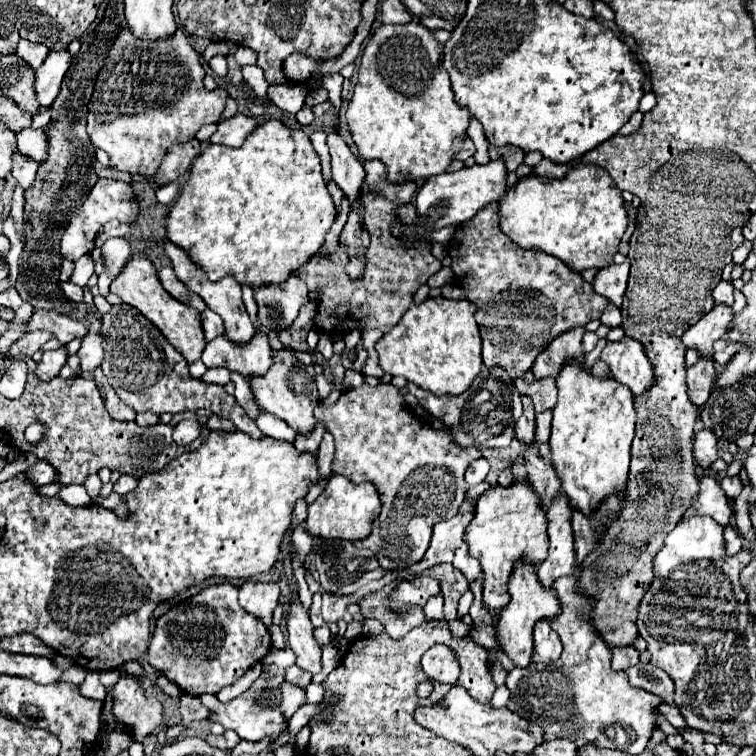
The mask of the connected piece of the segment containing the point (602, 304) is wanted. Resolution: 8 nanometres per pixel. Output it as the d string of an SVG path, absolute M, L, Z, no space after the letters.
M488 203L480 215L462 223L446 251L452 257L450 267L456 285L478 307L474 317L480 327L484 365L506 369L510 379L528 371L552 339L564 331L572 331L572 327L584 327L588 321L600 319L608 305L602 295L594 293L590 283L554 255L522 249L510 241L498 225L498 203Z

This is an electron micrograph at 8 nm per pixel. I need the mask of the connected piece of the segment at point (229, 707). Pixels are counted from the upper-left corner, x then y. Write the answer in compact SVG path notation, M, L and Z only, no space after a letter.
M256 679L256 683L250 689L246 689L240 697L236 697L228 703L220 703L216 695L202 695L200 701L202 701L202 705L208 707L208 711L210 711L208 719L210 721L220 723L224 729L236 731L240 735L240 739L260 741L266 735L274 735L274 733L280 733L280 731L286 729L286 721L284 721L280 709L276 705L270 705L272 703L270 697L276 697L276 695L278 695L276 689L272 689L272 691L270 689L260 689L258 691L258 679Z

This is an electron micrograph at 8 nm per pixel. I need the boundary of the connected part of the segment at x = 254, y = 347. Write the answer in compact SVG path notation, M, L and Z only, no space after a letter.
M256 333L246 345L230 343L226 337L216 337L206 345L202 363L208 369L226 367L248 379L250 375L264 375L264 371L268 371L272 365L272 349L262 333Z

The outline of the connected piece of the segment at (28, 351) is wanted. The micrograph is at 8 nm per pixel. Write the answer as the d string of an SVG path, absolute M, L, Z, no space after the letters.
M34 331L24 335L20 341L16 341L16 345L12 345L10 349L10 357L20 357L20 355L28 355L32 357L48 339L52 339L54 335L44 333L44 331Z

